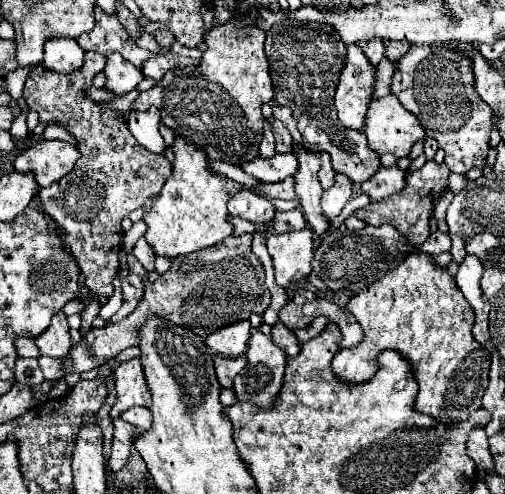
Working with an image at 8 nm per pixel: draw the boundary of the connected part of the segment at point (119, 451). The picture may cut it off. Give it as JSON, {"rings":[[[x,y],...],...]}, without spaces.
{"rings":[[[117,417],[115,419],[115,433],[113,433],[113,451],[107,461],[109,469],[113,473],[117,473],[119,469],[123,469],[123,465],[127,465],[131,449],[137,439],[139,439],[139,433],[135,435],[135,425],[129,425]]]}

